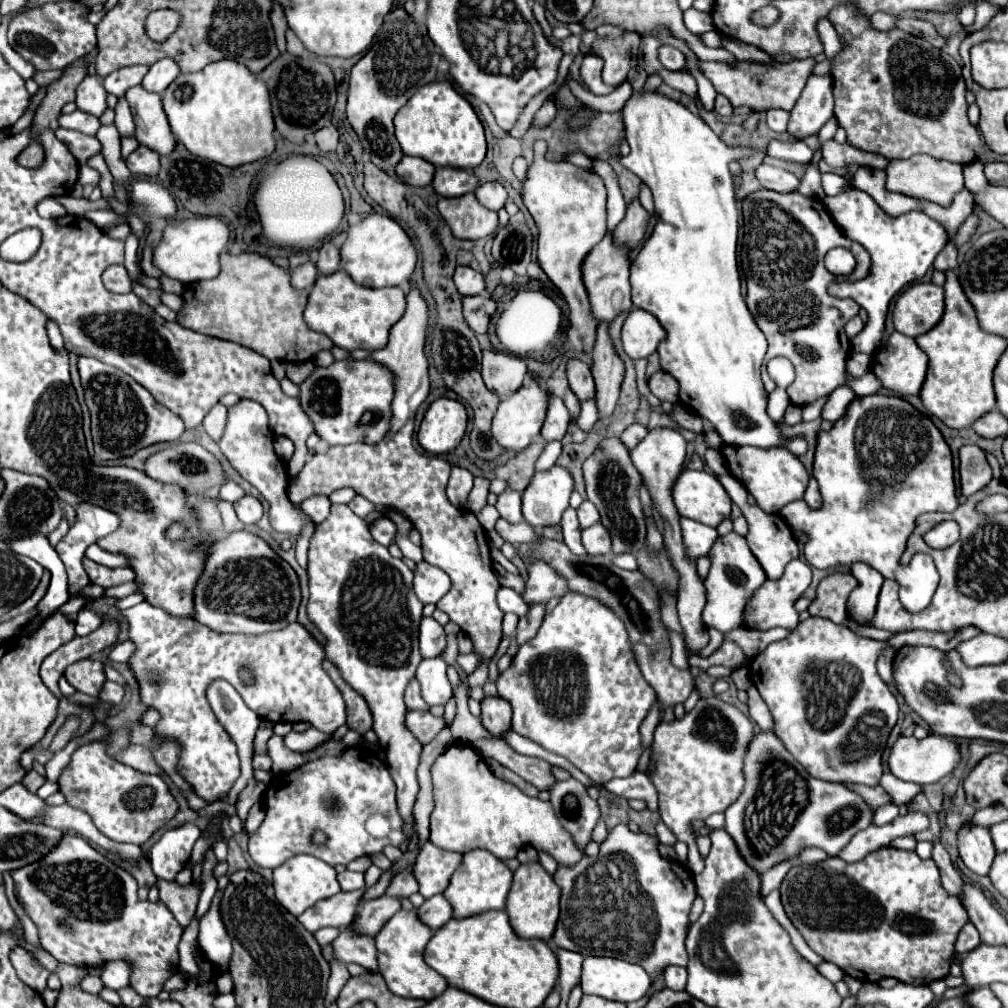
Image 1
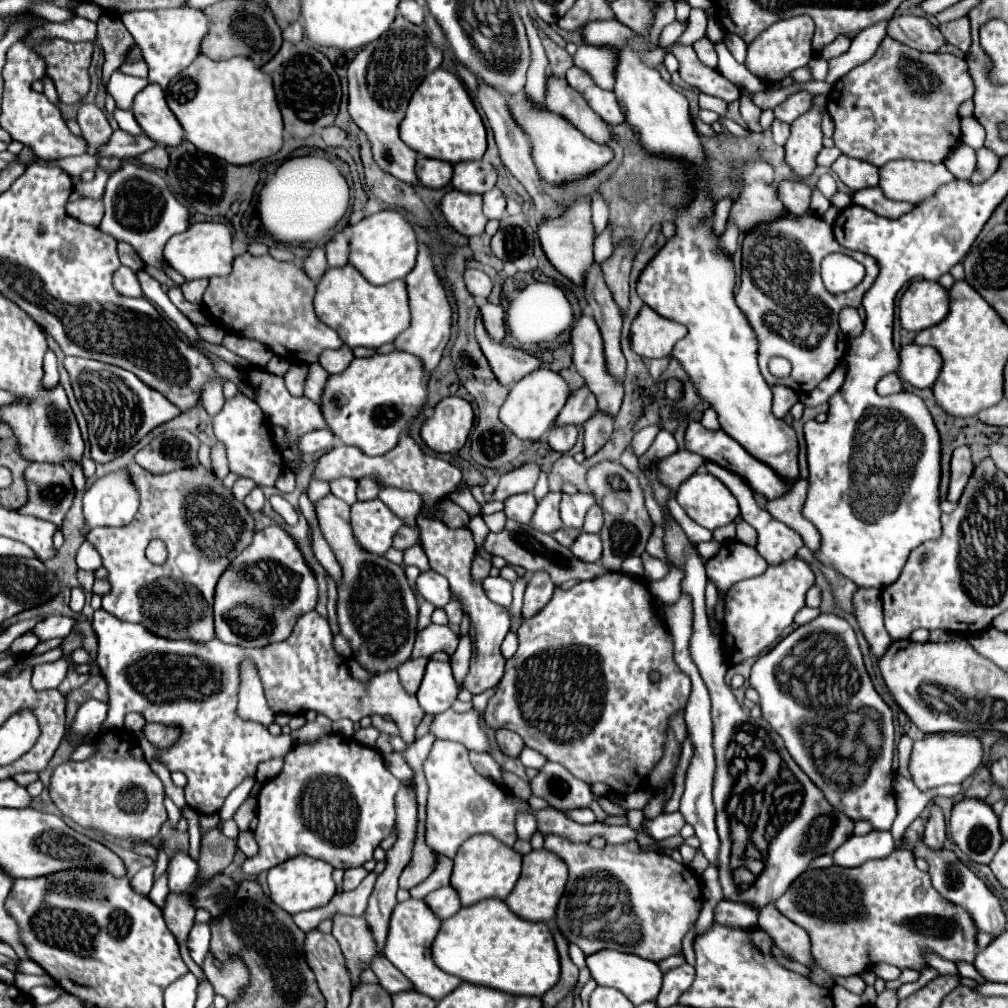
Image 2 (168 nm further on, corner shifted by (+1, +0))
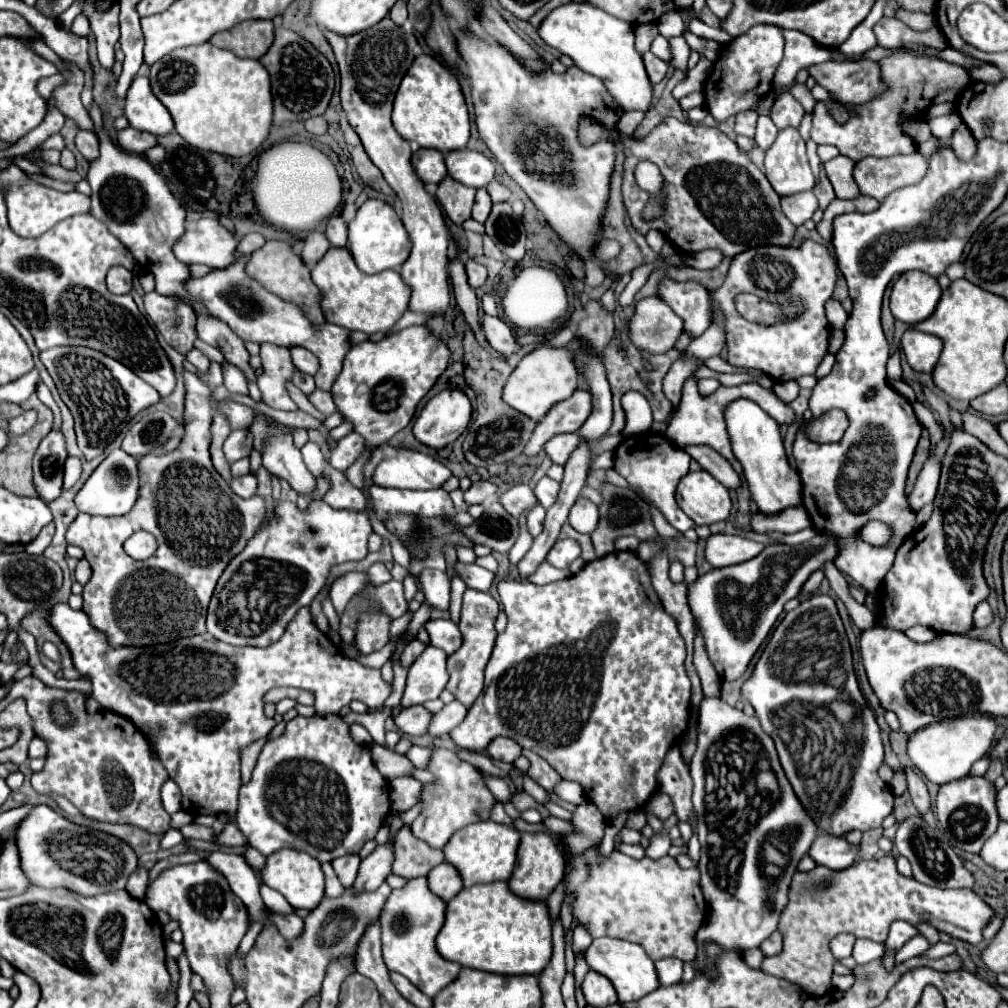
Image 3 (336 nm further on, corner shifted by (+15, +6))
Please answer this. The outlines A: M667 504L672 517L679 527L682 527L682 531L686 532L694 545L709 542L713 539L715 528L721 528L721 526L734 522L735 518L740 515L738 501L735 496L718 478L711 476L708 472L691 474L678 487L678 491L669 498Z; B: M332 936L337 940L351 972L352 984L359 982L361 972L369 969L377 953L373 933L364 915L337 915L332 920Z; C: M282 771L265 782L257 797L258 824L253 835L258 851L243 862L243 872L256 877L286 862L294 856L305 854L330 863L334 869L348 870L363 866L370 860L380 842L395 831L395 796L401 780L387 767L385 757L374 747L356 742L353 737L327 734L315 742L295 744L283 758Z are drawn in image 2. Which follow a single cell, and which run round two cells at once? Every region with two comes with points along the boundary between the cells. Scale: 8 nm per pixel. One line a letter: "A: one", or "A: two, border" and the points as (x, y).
A: two, border (674, 494), (677, 504), (689, 517), (712, 531)
B: one
C: one

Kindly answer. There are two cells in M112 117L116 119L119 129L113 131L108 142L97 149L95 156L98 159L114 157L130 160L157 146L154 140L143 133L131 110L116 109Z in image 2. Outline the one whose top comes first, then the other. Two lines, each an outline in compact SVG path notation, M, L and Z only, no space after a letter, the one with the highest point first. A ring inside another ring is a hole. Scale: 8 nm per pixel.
M116 109L112 117L116 119L119 129L124 130L124 132L128 132L131 136L139 136L139 134L143 134L143 130L134 119L134 115L131 110Z
M116 129L110 135L108 142L97 149L95 156L98 159L114 157L119 160L124 160L124 158L130 160L154 146L157 146L156 142L144 133L139 136L131 136L124 130Z

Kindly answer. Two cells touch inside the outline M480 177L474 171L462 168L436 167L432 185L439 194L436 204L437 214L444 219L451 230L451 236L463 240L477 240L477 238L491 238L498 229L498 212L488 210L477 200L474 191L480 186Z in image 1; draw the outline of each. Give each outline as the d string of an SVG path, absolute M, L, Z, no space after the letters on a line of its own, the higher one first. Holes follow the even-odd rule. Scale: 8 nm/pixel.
M436 167L432 185L440 197L464 196L480 186L480 177L474 171L462 168Z
M474 193L457 197L439 197L437 214L451 230L451 236L463 240L491 238L498 229L498 212L488 210L477 200Z

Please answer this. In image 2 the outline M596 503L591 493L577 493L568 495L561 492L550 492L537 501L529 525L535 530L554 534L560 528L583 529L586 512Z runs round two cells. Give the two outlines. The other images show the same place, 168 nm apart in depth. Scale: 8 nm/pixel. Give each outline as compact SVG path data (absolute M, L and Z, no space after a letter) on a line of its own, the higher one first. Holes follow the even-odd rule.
M550 492L537 501L536 508L533 512L529 525L535 530L545 532L545 534L554 534L560 528L563 528L563 523L559 513L559 505L562 500L561 492Z
M578 491L573 495L562 493L559 513L563 527L581 531L586 512L594 503L596 503L595 496L589 492Z

